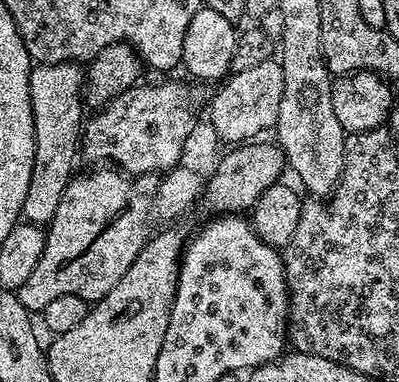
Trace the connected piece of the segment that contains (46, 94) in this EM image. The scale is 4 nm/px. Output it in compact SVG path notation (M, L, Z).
M65 60L61 64L34 63L29 69L31 90L31 114L35 122L35 166L31 170L31 186L27 186L27 198L23 198L22 217L28 223L48 226L59 210L59 202L67 190L69 181L74 179L73 159L79 156L79 145L83 139L83 93L87 88L87 72L80 63Z

